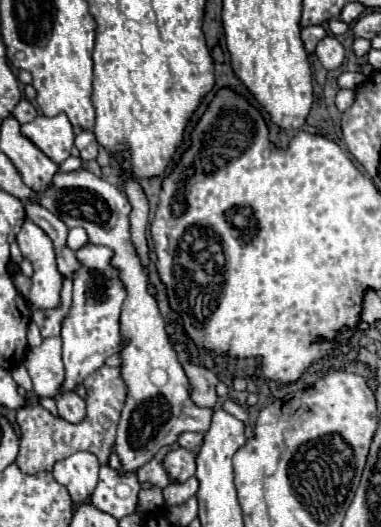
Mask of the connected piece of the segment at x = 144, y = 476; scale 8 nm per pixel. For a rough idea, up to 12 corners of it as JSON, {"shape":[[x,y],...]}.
{"shape":[[158,457],[138,471],[140,483],[161,489],[170,484]]}

